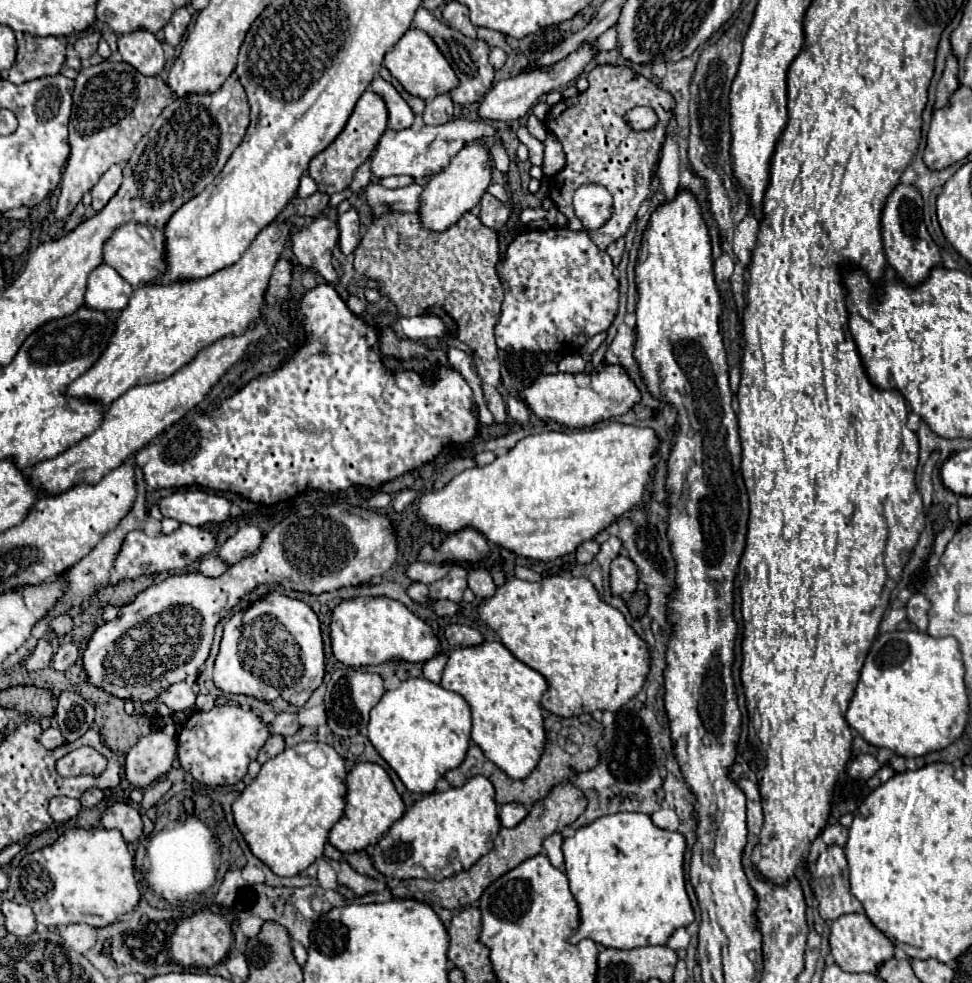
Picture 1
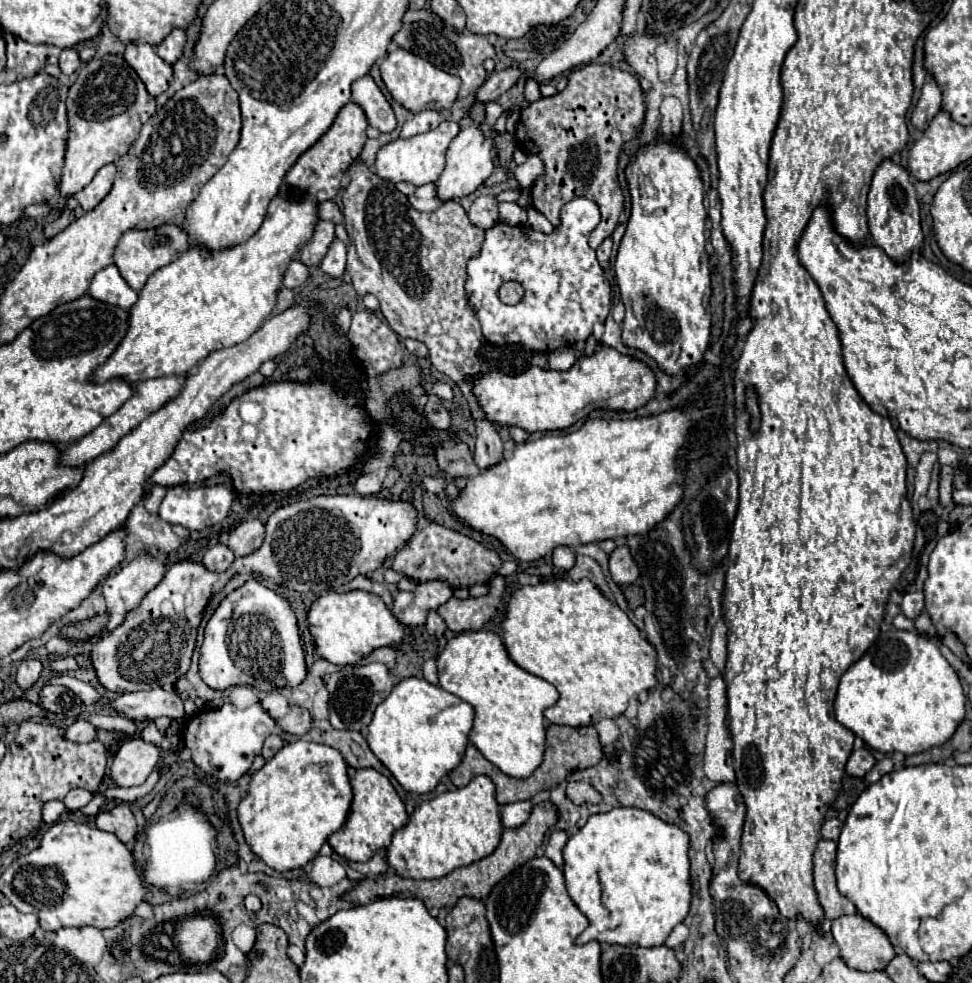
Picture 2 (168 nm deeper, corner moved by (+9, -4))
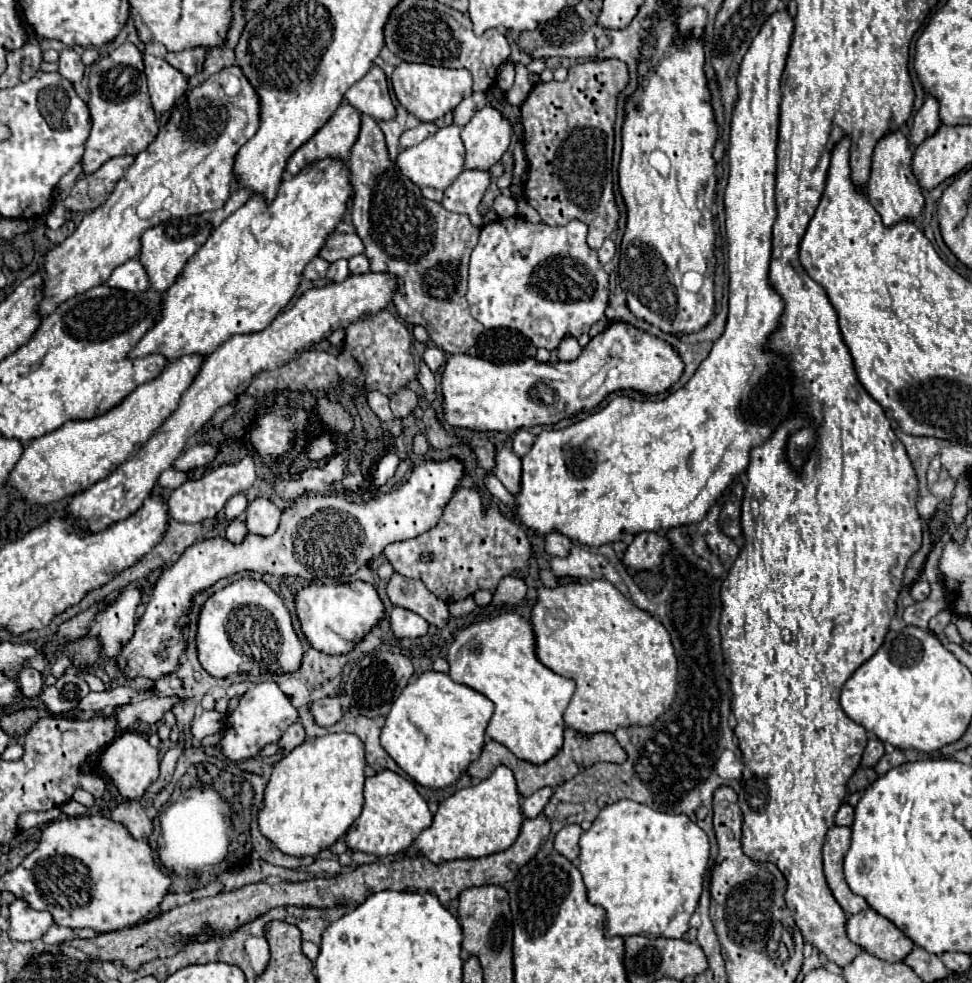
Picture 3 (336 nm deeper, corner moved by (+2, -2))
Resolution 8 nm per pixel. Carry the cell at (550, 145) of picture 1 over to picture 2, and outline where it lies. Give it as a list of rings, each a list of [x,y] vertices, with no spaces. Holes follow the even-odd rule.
[[[529,155],[523,165],[515,167],[515,179],[521,189],[529,189],[541,173],[543,173],[543,163],[535,155]]]

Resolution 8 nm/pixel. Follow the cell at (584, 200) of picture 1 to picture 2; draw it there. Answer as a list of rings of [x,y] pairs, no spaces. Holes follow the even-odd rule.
[[[577,197],[569,201],[561,211],[561,223],[551,233],[537,233],[525,225],[507,225],[497,223],[495,227],[485,231],[485,241],[477,257],[467,261],[467,303],[475,309],[475,317],[479,317],[483,335],[491,343],[517,343],[533,351],[551,353],[557,347],[569,347],[575,341],[585,341],[595,323],[603,323],[611,309],[611,287],[603,275],[603,269],[595,257],[595,251],[587,245],[589,233],[597,227],[601,215],[599,207],[585,199]],[[505,281],[517,281],[523,285],[525,295],[517,305],[505,305],[499,299],[499,287]]]

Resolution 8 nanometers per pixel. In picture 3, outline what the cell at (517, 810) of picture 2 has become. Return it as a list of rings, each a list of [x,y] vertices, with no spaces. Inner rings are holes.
[[[544,787],[544,789],[538,789],[534,795],[526,797],[522,801],[522,815],[526,819],[534,819],[538,813],[542,813],[542,809],[546,807],[550,795],[552,795],[552,789],[550,787]]]

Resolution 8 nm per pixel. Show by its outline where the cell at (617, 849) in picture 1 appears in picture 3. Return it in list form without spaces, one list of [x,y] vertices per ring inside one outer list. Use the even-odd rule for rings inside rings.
[[[630,799],[606,805],[592,827],[580,837],[580,873],[588,889],[588,901],[606,909],[606,937],[652,935],[682,939],[688,931],[688,921],[698,905],[702,877],[708,865],[710,845],[708,835],[686,815],[668,815],[640,805]]]

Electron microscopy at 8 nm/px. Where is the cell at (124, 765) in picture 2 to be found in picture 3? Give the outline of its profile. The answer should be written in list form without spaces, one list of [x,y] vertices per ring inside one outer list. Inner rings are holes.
[[[124,731],[92,763],[100,773],[108,775],[114,781],[114,785],[126,799],[140,799],[142,793],[158,779],[160,757],[158,757],[158,749],[152,747],[144,735],[134,731]]]

